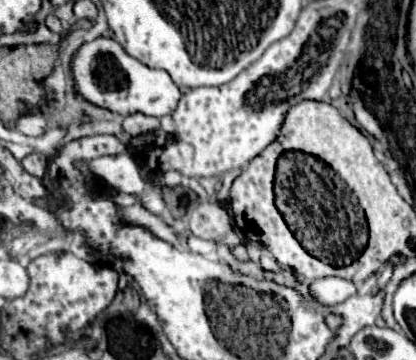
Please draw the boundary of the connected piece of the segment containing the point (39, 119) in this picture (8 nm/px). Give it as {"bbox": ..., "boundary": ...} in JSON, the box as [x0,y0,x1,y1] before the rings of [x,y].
{"bbox":[17,113,47,137],"boundary":[[[23,113],[19,119],[17,119],[17,129],[25,135],[33,135],[33,137],[39,137],[45,133],[47,129],[47,121],[43,115],[39,113]]]}

